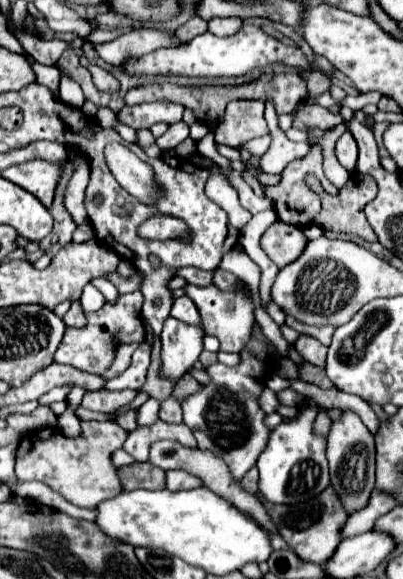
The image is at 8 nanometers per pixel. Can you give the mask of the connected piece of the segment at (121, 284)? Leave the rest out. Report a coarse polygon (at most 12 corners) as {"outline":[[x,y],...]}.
{"outline":[[135,269],[131,277],[119,273],[107,276],[119,293],[131,293],[141,287],[143,277]]}

